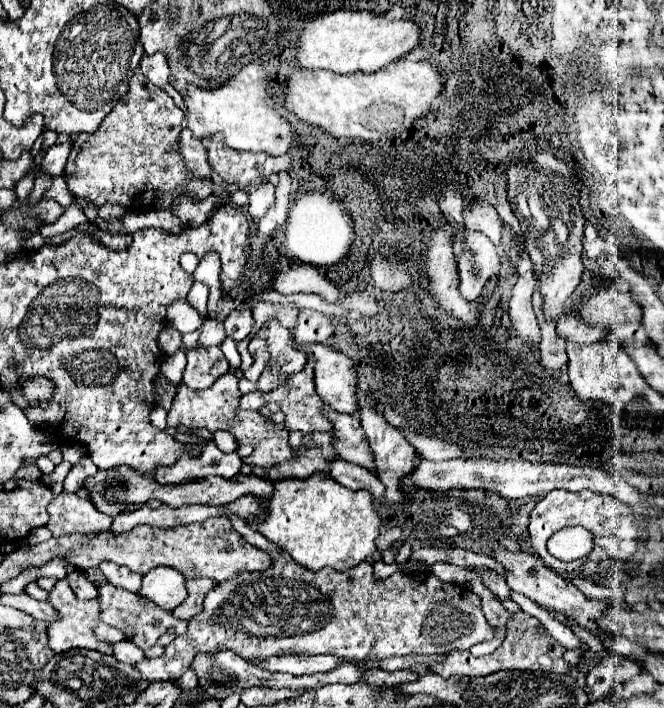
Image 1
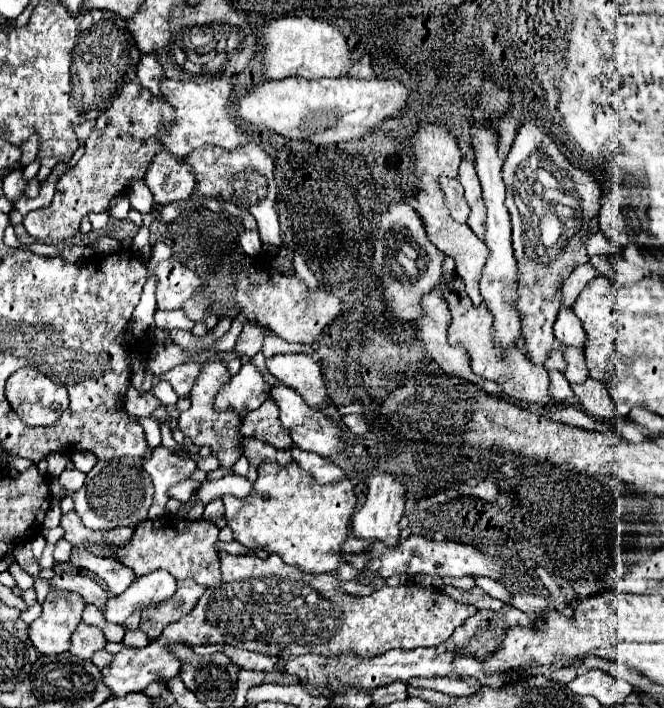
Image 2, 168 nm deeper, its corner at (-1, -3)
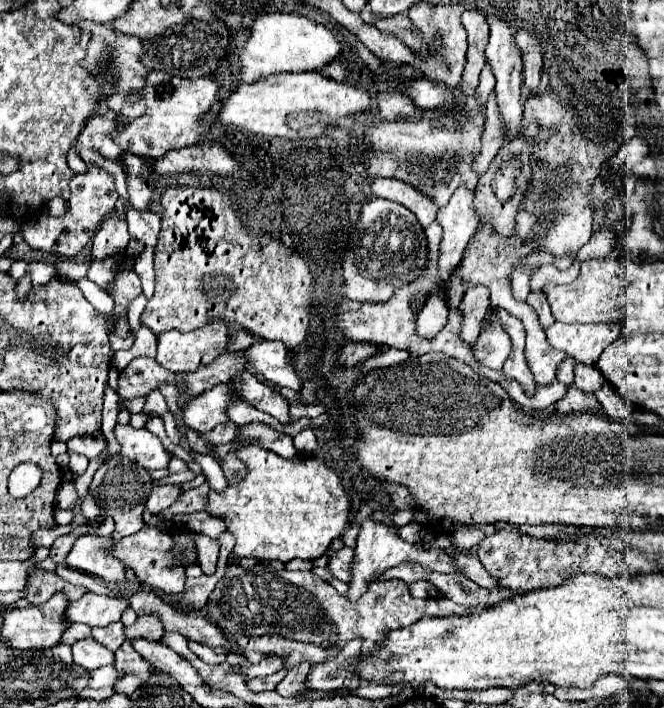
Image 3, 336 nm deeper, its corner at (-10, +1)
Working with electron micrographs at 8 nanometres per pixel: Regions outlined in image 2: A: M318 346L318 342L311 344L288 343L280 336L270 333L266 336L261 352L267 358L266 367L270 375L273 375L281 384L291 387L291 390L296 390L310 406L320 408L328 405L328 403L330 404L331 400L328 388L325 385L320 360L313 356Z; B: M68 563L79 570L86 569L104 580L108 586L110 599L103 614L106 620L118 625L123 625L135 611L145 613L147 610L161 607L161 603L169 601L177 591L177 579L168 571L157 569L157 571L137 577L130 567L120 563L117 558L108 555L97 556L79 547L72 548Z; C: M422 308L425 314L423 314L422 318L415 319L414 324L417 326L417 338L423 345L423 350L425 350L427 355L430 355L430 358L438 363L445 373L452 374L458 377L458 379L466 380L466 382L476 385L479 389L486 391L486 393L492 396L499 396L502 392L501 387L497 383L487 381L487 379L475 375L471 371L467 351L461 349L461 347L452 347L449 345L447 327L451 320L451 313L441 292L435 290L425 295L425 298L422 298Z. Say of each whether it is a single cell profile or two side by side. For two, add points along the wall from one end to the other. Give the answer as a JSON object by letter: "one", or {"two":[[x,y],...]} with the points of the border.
{"A":{"two":[[312,355],[304,352],[293,354],[279,353],[267,359]]},"B":{"two":[[137,577],[122,592],[117,595],[110,595]]},"C":"one"}

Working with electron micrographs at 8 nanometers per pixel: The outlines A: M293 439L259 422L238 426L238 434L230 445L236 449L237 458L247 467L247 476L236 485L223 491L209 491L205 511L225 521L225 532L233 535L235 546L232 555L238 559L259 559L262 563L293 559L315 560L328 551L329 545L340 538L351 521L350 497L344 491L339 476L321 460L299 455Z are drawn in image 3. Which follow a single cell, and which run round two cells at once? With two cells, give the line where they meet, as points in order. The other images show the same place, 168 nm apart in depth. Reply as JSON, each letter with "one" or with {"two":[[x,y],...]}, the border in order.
{"A":{"two":[[236,450],[241,445],[254,442],[259,447],[283,457],[297,454]]}}

